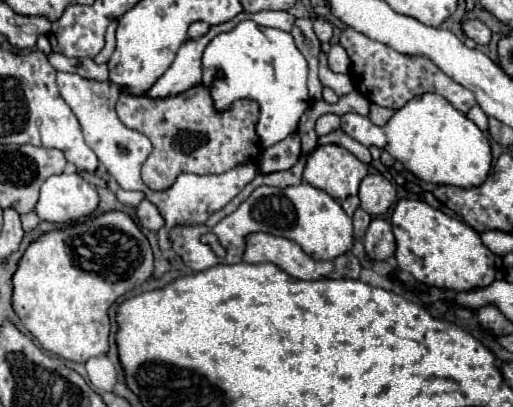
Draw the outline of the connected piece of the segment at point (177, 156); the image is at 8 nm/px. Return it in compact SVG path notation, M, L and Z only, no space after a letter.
M205 85L165 99L121 93L115 109L125 127L145 133L153 143L153 153L141 169L141 179L153 191L169 189L181 173L225 173L237 165L255 163L261 153L261 143L255 133L259 105L251 99L241 99L229 111L215 113L209 87Z

